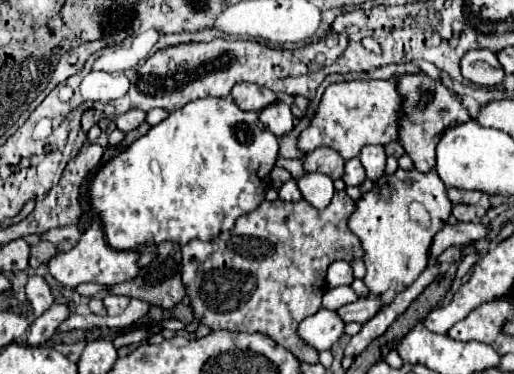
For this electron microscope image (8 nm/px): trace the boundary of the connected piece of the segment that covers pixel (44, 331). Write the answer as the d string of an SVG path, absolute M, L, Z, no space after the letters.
M54 303L48 311L44 311L38 319L32 321L28 329L28 345L40 345L50 339L50 335L56 331L56 327L70 317L70 309L66 303Z

